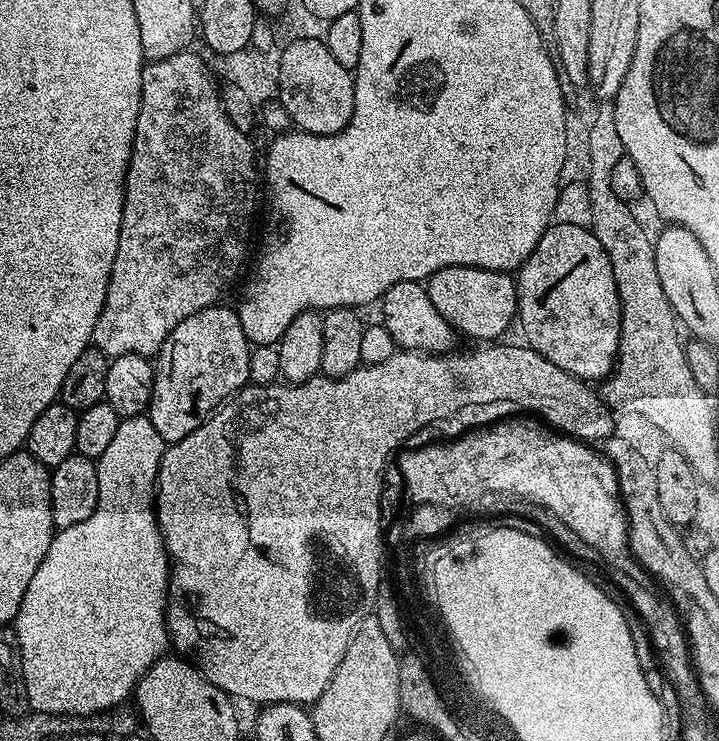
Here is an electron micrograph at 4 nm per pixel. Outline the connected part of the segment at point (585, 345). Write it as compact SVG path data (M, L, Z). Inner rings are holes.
M555 222L549 224L514 279L518 328L520 324L528 339L525 340L527 347L585 382L600 382L611 376L620 345L620 299L610 258L606 258L606 250L602 250L602 242L598 242L592 229Z

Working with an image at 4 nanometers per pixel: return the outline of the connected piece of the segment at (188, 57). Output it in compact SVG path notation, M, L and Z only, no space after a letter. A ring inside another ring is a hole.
M185 50L176 54L171 54L168 58L162 58L161 61L149 60L142 70L142 94L140 95L140 109L138 110L138 126L134 134L134 142L132 143L132 157L128 163L128 176L124 179L124 209L122 210L122 230L120 231L120 241L118 242L118 254L114 254L114 266L110 270L110 282L106 290L106 302L102 306L102 314L98 318L98 322L94 326L94 334L92 335L92 344L100 352L109 358L115 358L122 354L138 354L139 356L155 357L160 351L162 342L166 342L166 338L170 334L170 330L174 330L174 326L178 326L178 322L182 322L182 318L190 318L190 314L198 314L198 310L203 308L211 308L213 304L221 299L220 295L227 290L232 284L232 279L240 272L240 267L244 264L244 259L248 256L248 239L252 236L252 219L256 216L256 200L252 195L256 192L256 176L258 180L258 156L252 153L252 144L245 133L238 130L238 126L234 126L234 122L230 122L230 118L224 109L221 89L216 88L216 80L212 77L210 69L204 65L204 60L200 56L195 56L192 50Z

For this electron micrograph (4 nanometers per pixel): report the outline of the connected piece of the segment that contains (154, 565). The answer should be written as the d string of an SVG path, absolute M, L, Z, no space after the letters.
M146 414L123 417L118 434L96 461L98 506L94 506L94 514L78 526L59 529L42 566L30 578L14 627L31 711L92 716L123 705L152 663L169 651L166 613L170 561L156 520L156 475L165 447L162 434L154 430L154 422Z

